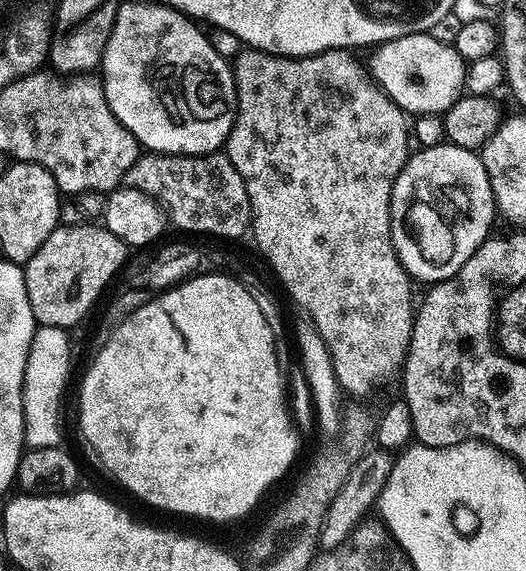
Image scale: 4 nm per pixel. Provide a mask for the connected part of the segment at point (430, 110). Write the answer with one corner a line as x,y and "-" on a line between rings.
432,32
422,34
410,34
395,38
389,42
381,42
371,51
372,66
370,62
370,73
376,79
381,88
388,93
390,100
398,104
400,109
412,116
422,114
443,115
449,110
458,99
465,93
464,71
466,63
464,57
456,51
455,45
451,41
443,42

